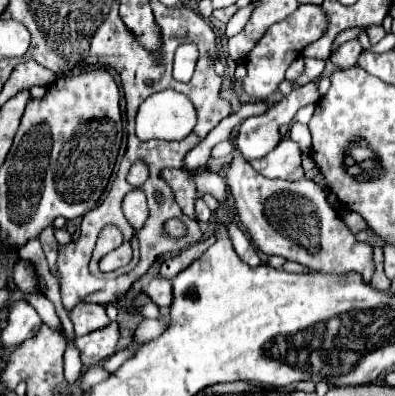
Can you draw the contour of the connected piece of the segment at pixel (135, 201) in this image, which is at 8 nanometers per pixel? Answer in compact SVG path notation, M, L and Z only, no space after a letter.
M133 189L131 193L125 195L125 201L123 201L123 213L125 213L127 221L129 221L135 229L141 229L141 225L143 225L145 219L149 217L145 193L143 193L141 189Z

